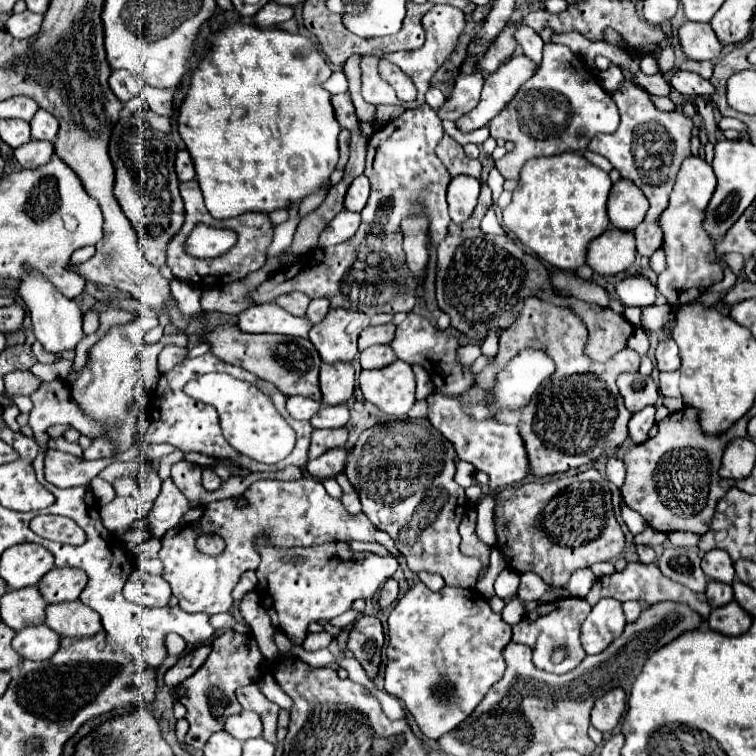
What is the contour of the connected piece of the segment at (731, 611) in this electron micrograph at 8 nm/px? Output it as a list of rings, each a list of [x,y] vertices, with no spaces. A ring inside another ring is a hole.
[[[730,602],[722,608],[714,608],[708,618],[708,626],[726,636],[740,636],[752,624],[752,616],[746,614],[738,602]]]

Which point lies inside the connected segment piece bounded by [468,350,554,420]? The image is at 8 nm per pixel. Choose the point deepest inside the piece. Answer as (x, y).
(515, 385)

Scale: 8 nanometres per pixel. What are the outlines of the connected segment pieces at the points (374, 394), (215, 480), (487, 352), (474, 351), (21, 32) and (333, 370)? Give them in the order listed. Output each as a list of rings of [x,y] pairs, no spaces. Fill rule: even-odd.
[[[402,360],[380,370],[362,370],[358,382],[364,398],[390,416],[406,418],[416,402],[414,372]]]
[[[202,468],[202,486],[206,490],[212,492],[212,490],[220,488],[220,484],[222,484],[222,480],[216,476],[216,472],[212,468]]]
[[[490,331],[488,338],[485,338],[481,345],[482,356],[494,356],[498,352],[499,334],[496,331]]]
[[[466,344],[466,346],[458,348],[456,356],[458,356],[458,362],[460,362],[460,364],[470,366],[470,364],[474,364],[474,360],[480,356],[480,346],[478,346],[478,344]]]
[[[24,10],[22,14],[12,14],[8,20],[6,20],[6,30],[18,38],[18,40],[24,40],[24,38],[30,38],[34,36],[38,30],[40,30],[40,24],[42,24],[42,16],[40,14],[34,14],[30,10]]]
[[[348,362],[322,364],[320,390],[324,404],[344,404],[354,392],[354,366]]]

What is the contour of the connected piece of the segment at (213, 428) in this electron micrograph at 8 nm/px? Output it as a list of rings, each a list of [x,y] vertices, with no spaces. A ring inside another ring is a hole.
[[[206,352],[206,354],[202,354],[202,356],[198,356],[198,358],[190,358],[190,360],[184,360],[184,362],[180,362],[174,370],[170,370],[168,374],[164,374],[164,376],[160,376],[160,380],[158,380],[158,386],[156,386],[156,390],[154,390],[154,400],[152,400],[152,422],[150,422],[150,428],[148,428],[148,432],[146,432],[146,442],[168,442],[168,444],[174,444],[176,448],[180,448],[190,460],[194,460],[192,456],[196,456],[196,454],[202,454],[202,456],[208,456],[208,458],[212,458],[212,460],[226,460],[226,462],[236,462],[238,466],[244,466],[244,468],[248,468],[250,472],[256,472],[256,470],[262,470],[262,464],[258,464],[258,462],[254,462],[254,460],[250,460],[250,458],[246,458],[246,456],[242,456],[238,450],[232,450],[232,446],[226,442],[226,438],[222,436],[222,430],[220,430],[220,421],[219,416],[214,406],[206,406],[204,402],[196,402],[194,398],[190,398],[188,394],[184,394],[184,384],[188,382],[188,380],[192,380],[192,378],[196,378],[196,376],[200,376],[200,374],[206,374],[206,372],[228,372],[230,376],[236,376],[238,380],[246,380],[246,382],[250,382],[250,384],[254,384],[254,386],[258,386],[264,394],[268,394],[270,398],[272,398],[272,402],[274,402],[274,406],[278,408],[278,412],[286,418],[286,422],[294,428],[294,432],[296,432],[296,448],[292,450],[292,454],[288,456],[288,458],[284,458],[284,462],[278,462],[276,466],[272,466],[272,468],[276,468],[276,470],[280,470],[280,468],[286,468],[288,464],[294,464],[294,466],[306,466],[306,462],[308,462],[308,446],[310,446],[310,434],[312,434],[312,426],[310,426],[310,422],[302,422],[302,420],[294,420],[292,416],[288,416],[288,412],[286,412],[286,396],[276,388],[276,386],[272,386],[270,382],[264,382],[264,380],[258,380],[254,374],[250,374],[250,372],[246,372],[244,368],[238,368],[238,366],[230,366],[230,364],[226,364],[226,362],[222,362],[220,358],[216,358],[212,352]]]

